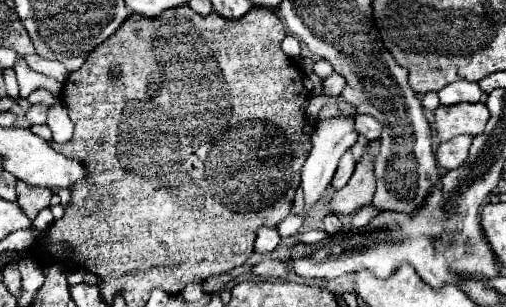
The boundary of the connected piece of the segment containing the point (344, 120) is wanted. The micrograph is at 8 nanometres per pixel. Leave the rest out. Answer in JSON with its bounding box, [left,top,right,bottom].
[301,115,359,213]

